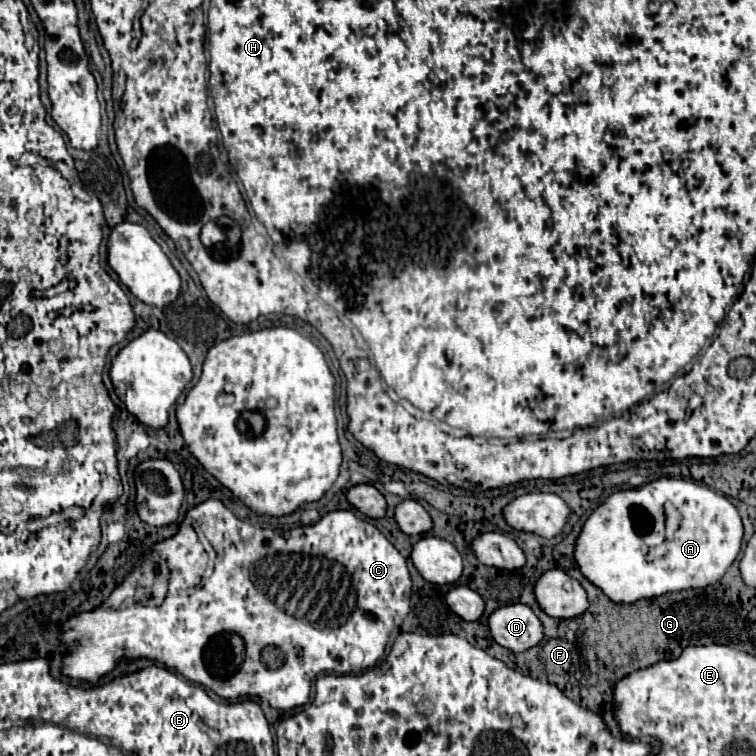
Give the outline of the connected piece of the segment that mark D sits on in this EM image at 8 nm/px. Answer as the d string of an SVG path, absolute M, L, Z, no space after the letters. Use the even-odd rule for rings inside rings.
M507 604L489 618L489 628L497 644L511 652L525 652L543 640L543 624L527 604Z

